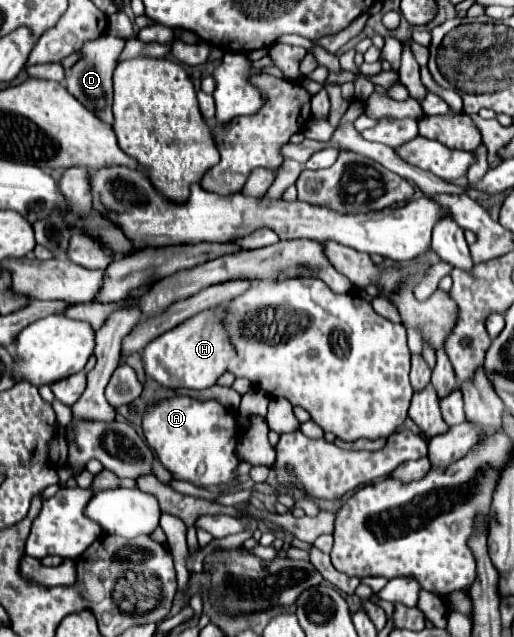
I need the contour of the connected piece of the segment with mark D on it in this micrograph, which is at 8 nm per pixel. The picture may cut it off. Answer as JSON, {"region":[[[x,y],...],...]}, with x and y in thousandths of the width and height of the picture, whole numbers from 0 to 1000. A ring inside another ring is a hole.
{"region":[[[195,55],[187,61],[175,61],[171,68],[163,68],[163,74],[152,80],[160,89],[132,108],[128,118],[128,140],[183,181],[191,181],[198,190],[218,193],[218,111],[230,102],[230,89],[241,77],[241,61],[222,58],[222,55]]]}

